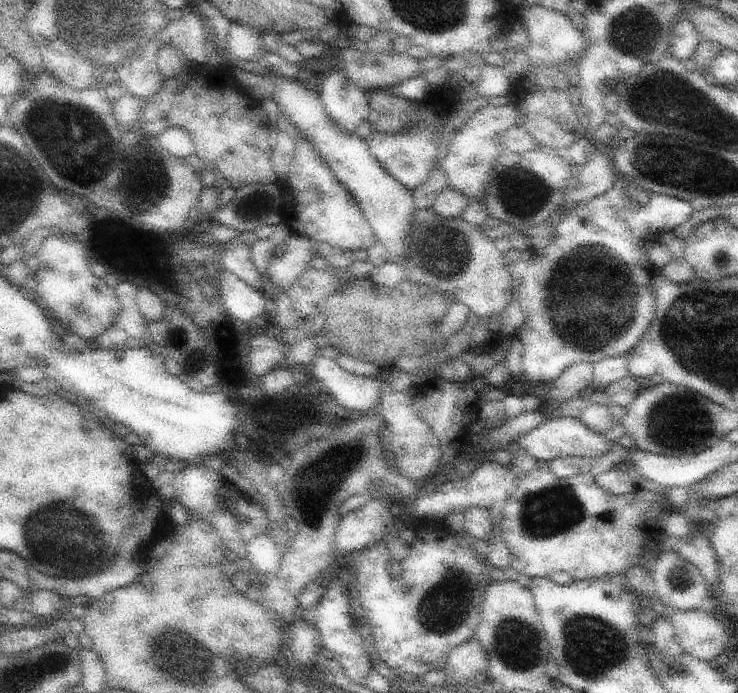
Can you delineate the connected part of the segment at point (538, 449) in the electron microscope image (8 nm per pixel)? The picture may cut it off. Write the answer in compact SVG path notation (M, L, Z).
M553 418L553 420L549 420L549 422L541 424L541 426L537 426L529 434L521 436L513 444L517 444L517 448L531 454L537 462L543 460L547 464L557 460L557 458L591 458L591 460L595 460L595 458L603 456L611 448L611 442L607 440L607 436L591 432L581 422L581 418Z

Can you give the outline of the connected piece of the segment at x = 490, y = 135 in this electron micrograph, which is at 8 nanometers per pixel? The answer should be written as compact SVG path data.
M513 102L503 104L503 106L487 104L481 110L477 110L467 122L463 122L463 126L459 126L455 130L455 136L449 142L449 148L443 154L439 166L445 170L445 174L449 178L449 186L461 190L469 202L483 200L485 186L495 168L495 160L503 152L497 144L497 136L501 132L509 130L511 126L515 126L515 120L517 120L517 108L513 106Z

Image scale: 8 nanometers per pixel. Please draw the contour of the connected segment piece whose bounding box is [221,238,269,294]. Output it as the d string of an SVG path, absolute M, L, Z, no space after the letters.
M233 238L231 242L227 242L221 266L231 270L239 280L249 284L253 290L257 290L261 294L269 292L265 278L257 272L257 268L251 262L251 248L247 244L243 244L241 240Z

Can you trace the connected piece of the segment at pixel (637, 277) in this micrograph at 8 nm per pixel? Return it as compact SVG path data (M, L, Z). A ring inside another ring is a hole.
M615 178L605 196L583 204L577 212L565 212L555 226L555 240L543 252L535 252L533 248L519 252L511 248L505 254L505 262L513 278L515 298L525 316L523 326L513 334L513 338L523 344L523 372L519 380L533 386L549 384L557 380L565 368L577 362L595 366L601 360L631 354L637 340L647 330L657 304L653 290L655 266L647 256L649 248L659 240L661 232L671 232L675 226L687 222L691 214L693 208L685 200L665 194L651 194L643 208L631 198L627 182Z

